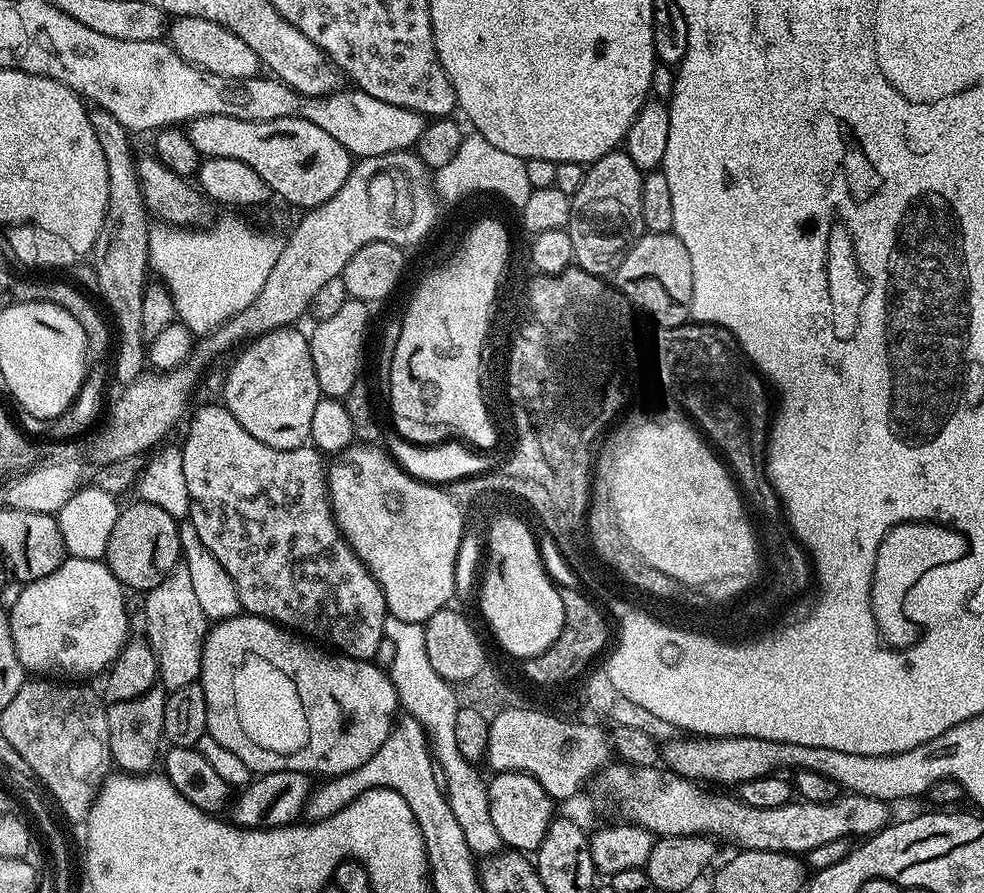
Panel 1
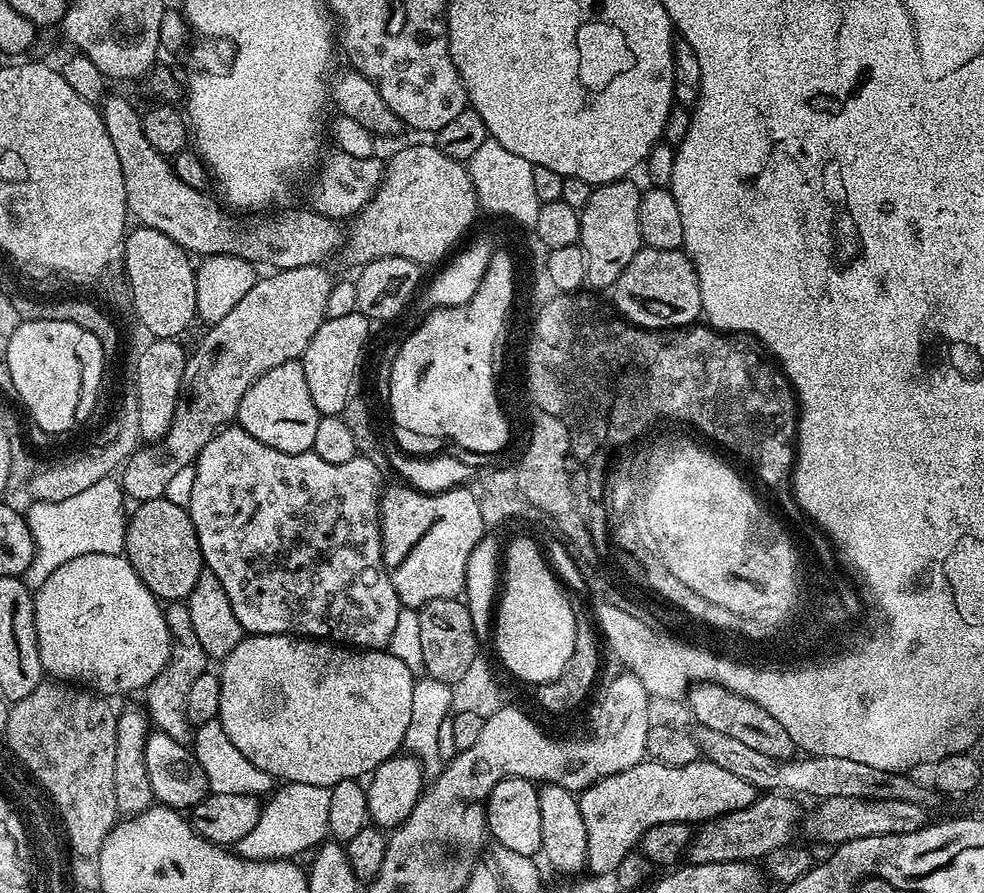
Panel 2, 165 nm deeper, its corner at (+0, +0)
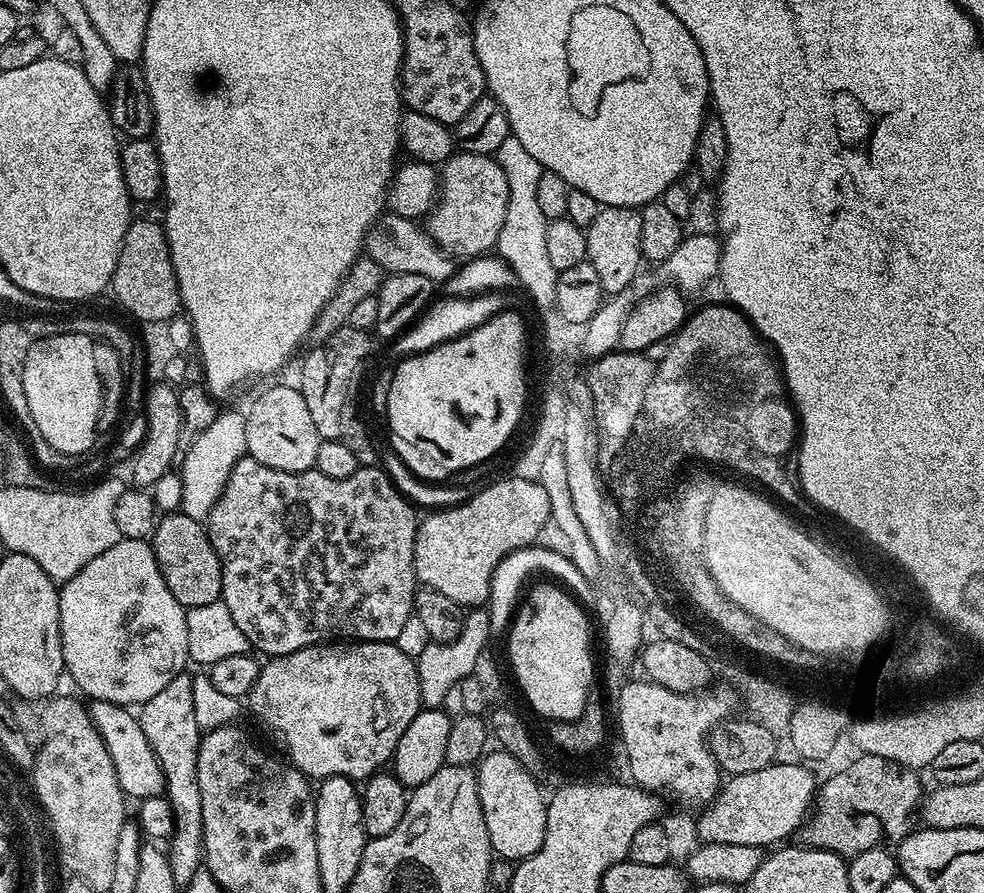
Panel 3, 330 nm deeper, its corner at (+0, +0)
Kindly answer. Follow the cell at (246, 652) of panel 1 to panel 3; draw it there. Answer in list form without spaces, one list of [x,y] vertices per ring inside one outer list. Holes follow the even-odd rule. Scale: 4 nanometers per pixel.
[[[366,640],[363,642],[325,642],[322,644],[312,644],[302,650],[294,650],[294,654],[285,656],[273,656],[261,667],[258,678],[254,682],[250,693],[252,700],[252,712],[264,724],[269,724],[278,735],[284,739],[284,744],[288,747],[290,763],[298,769],[302,775],[319,782],[328,776],[344,776],[348,780],[357,782],[367,781],[368,777],[376,775],[391,761],[396,753],[398,738],[402,738],[402,733],[406,731],[406,726],[415,716],[422,711],[420,703],[420,687],[418,686],[418,670],[415,659],[400,649],[401,645],[396,642],[385,642],[382,640]]]

